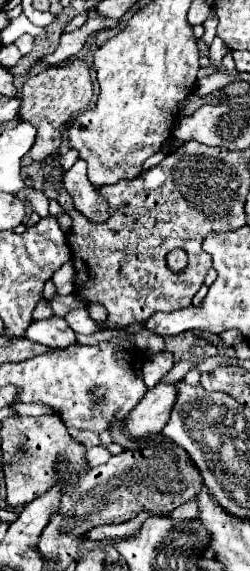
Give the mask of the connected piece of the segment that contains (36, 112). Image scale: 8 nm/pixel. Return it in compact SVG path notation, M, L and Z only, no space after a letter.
M70 58L66 64L46 68L40 74L26 80L22 88L22 106L20 106L20 120L34 124L38 136L30 152L22 158L22 166L28 166L30 162L44 160L50 154L54 154L62 142L62 134L66 130L66 122L70 116L88 110L88 104L92 100L94 88L90 70L84 58Z

